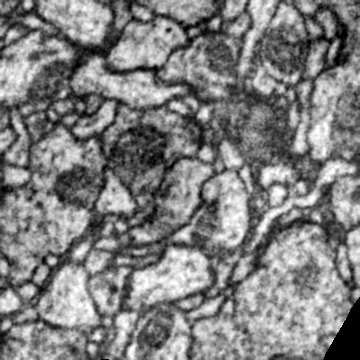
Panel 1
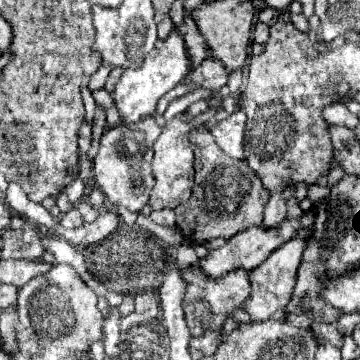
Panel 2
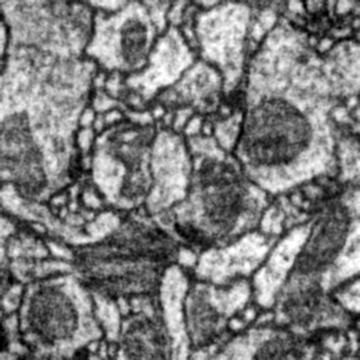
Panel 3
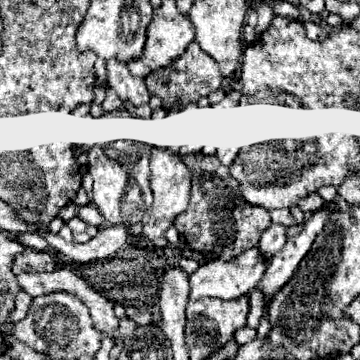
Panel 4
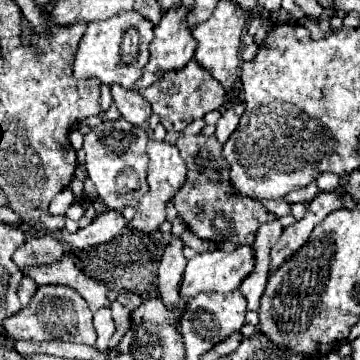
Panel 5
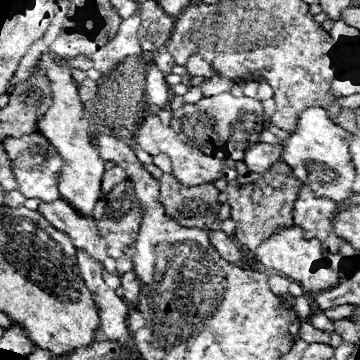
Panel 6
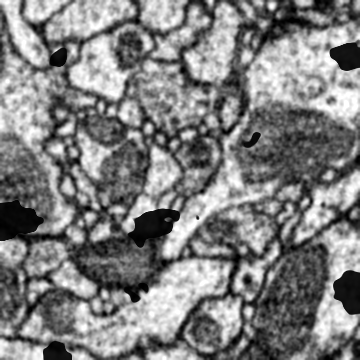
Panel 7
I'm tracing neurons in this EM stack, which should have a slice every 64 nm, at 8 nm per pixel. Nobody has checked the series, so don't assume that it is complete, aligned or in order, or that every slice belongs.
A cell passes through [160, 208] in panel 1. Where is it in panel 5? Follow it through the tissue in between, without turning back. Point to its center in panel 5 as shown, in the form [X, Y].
[167, 171]

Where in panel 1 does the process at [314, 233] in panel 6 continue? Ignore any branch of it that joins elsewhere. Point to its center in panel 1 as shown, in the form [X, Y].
[180, 271]

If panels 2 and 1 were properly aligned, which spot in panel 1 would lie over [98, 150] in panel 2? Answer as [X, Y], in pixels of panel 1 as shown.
[241, 243]

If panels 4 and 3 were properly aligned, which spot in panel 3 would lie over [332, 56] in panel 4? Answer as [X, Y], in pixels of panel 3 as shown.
[333, 61]

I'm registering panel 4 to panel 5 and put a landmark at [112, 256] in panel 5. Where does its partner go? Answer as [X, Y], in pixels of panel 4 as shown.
[114, 270]

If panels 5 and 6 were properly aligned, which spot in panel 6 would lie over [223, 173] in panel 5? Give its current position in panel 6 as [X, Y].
[173, 223]

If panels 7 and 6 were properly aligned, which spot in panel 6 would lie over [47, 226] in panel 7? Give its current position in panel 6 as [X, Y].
[178, 39]

